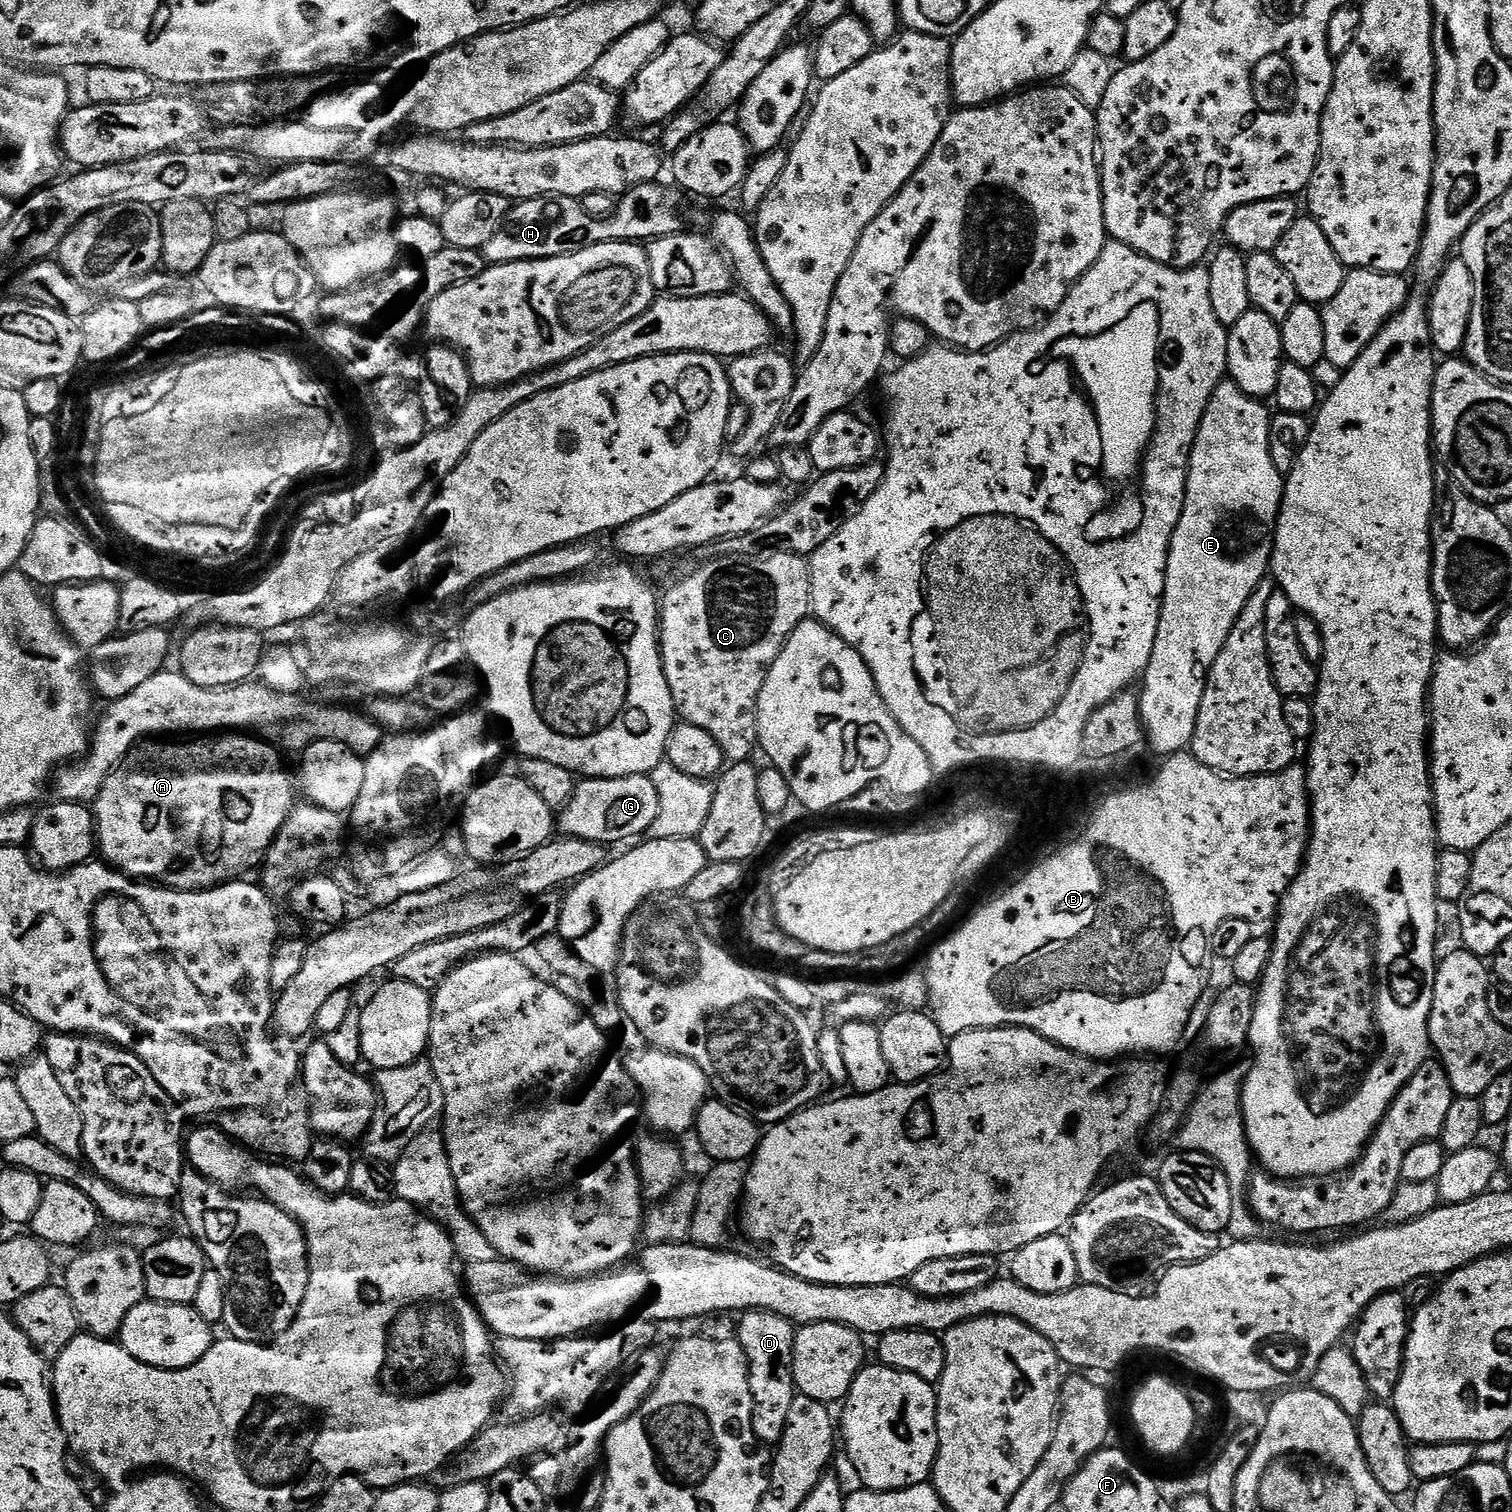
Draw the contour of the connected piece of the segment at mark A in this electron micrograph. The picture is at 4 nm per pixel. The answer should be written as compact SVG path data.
M220 734L215 738L197 740L200 740L197 744L145 743L129 752L128 757L120 761L119 768L114 769L106 778L98 798L94 802L96 843L99 855L104 855L105 857L101 857L117 872L133 878L143 878L145 881L155 882L165 888L177 888L179 892L199 892L202 888L215 888L218 884L227 884L248 874L244 872L250 871L251 868L259 869L261 867L264 856L274 842L278 830L282 830L286 818L298 803L295 778L284 769L284 764L280 761L279 756L281 753L271 743L265 742L255 735Z

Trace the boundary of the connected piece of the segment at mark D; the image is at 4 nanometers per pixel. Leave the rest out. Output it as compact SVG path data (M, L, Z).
M746 1312L739 1317L739 1320L738 1339L748 1359L748 1373L750 1374L752 1425L756 1431L756 1439L761 1445L775 1446L780 1443L782 1434L786 1430L786 1420L790 1418L790 1406L798 1394L794 1382L794 1370L792 1369L797 1329L786 1318L782 1318L774 1312Z

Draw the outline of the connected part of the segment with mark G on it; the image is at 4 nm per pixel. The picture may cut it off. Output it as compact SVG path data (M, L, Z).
M651 775L584 778L573 787L567 804L559 809L558 828L563 835L611 846L631 836L643 837L654 818L658 818L659 805Z

